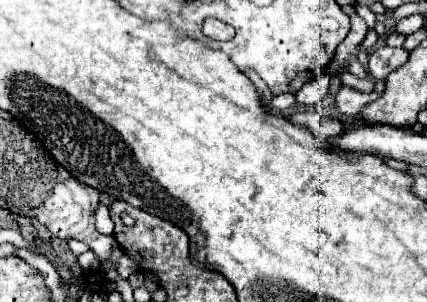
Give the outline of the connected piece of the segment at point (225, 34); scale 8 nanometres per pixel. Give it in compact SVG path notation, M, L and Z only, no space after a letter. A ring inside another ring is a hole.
M208 17L204 21L204 35L210 39L216 39L216 41L228 41L234 37L234 29L214 17Z

